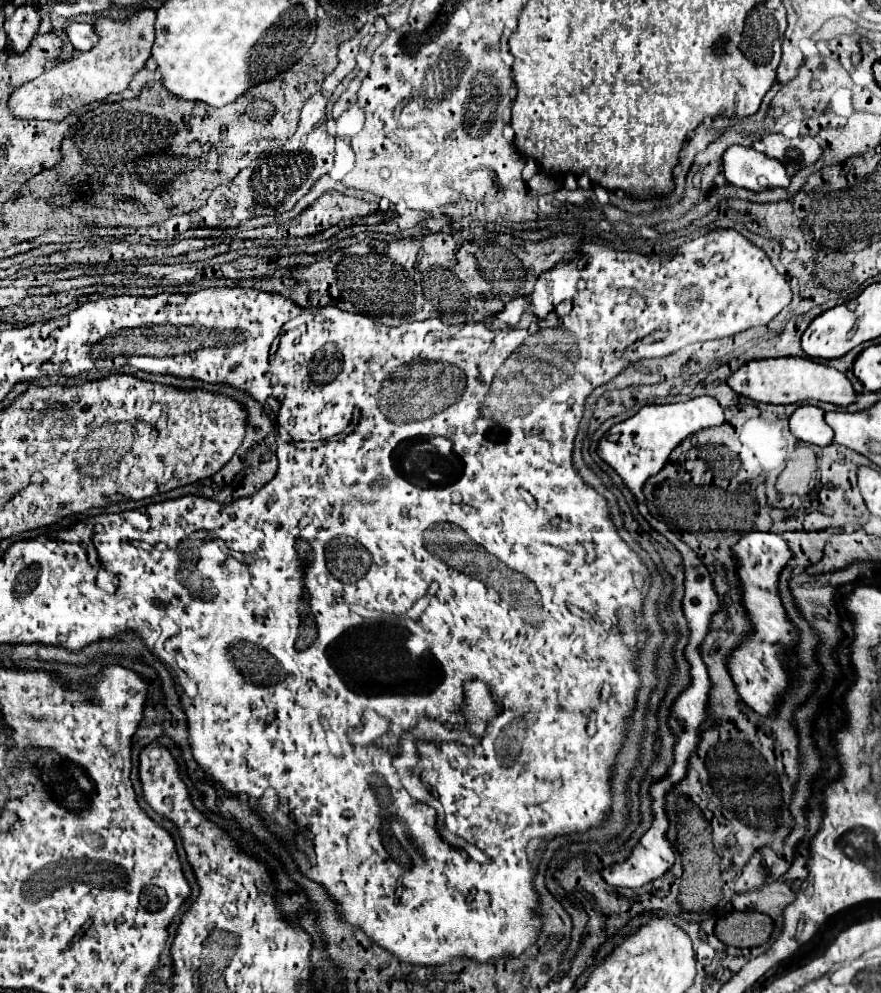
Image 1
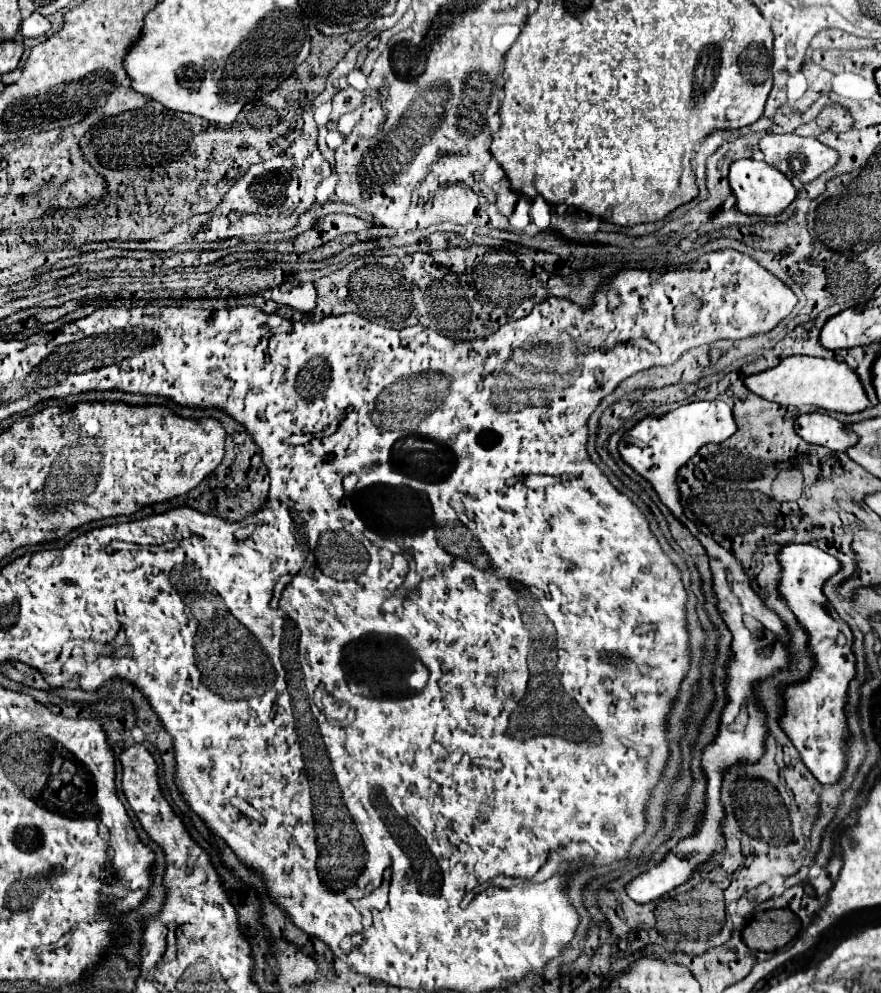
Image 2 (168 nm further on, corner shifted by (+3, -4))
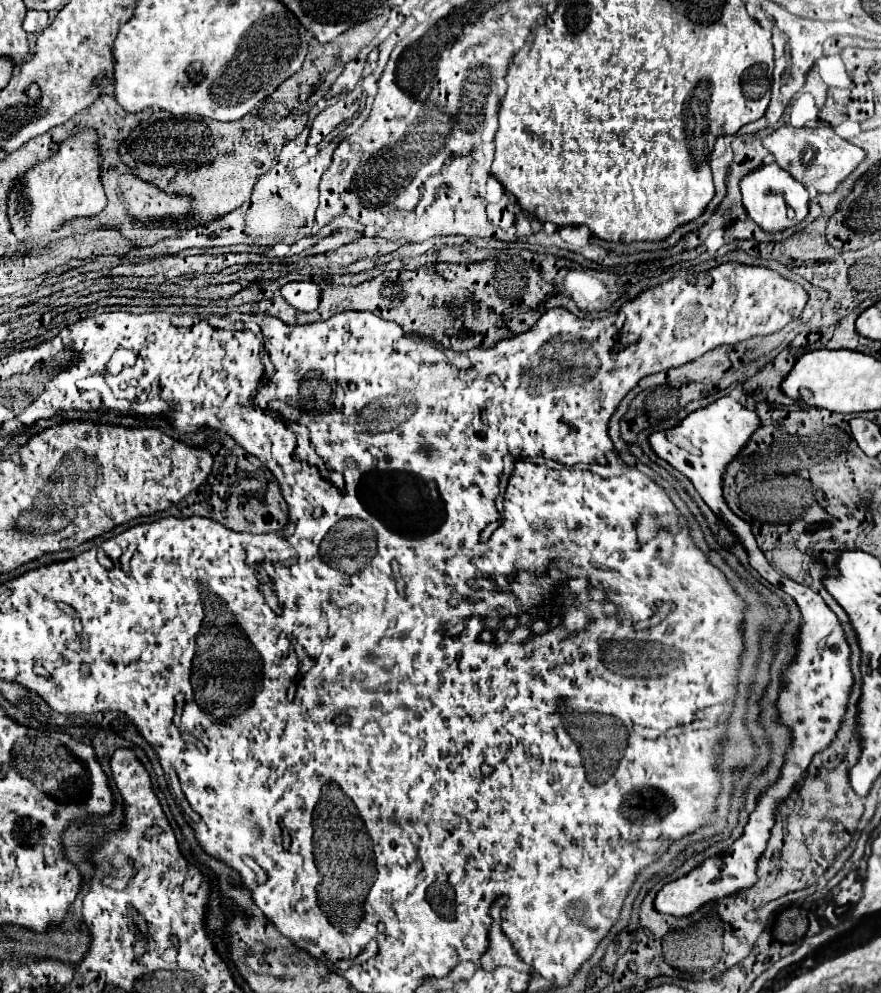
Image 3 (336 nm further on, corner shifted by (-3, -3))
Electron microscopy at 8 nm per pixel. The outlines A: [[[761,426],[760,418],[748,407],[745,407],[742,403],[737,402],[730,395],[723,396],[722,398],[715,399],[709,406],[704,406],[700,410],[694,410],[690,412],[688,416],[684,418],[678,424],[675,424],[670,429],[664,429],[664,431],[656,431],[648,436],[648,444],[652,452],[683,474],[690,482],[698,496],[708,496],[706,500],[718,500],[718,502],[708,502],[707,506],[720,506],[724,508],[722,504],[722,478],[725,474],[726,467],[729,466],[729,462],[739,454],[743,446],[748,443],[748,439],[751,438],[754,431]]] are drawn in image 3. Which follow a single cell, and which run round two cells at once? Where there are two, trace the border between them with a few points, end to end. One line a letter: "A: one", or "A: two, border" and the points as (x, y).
A: one

